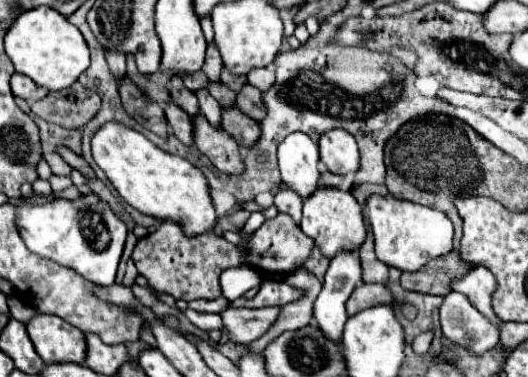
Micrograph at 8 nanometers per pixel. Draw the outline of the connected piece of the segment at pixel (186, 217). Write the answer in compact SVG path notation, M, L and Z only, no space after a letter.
M118 121L104 123L92 135L90 145L96 165L106 173L120 197L134 209L152 217L176 221L184 227L186 235L200 235L214 227L216 211L206 177L184 157L162 151L142 133Z

